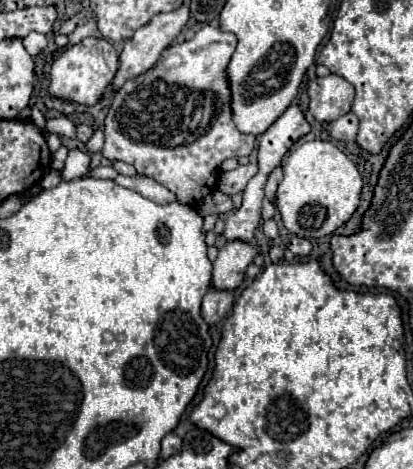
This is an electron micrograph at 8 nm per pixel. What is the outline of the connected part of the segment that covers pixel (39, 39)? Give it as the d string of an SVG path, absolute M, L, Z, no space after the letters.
M30 32L22 42L24 42L24 48L28 50L28 54L30 54L30 56L38 56L38 54L46 48L46 42L48 42L48 40L46 40L46 36L44 36L44 34Z

